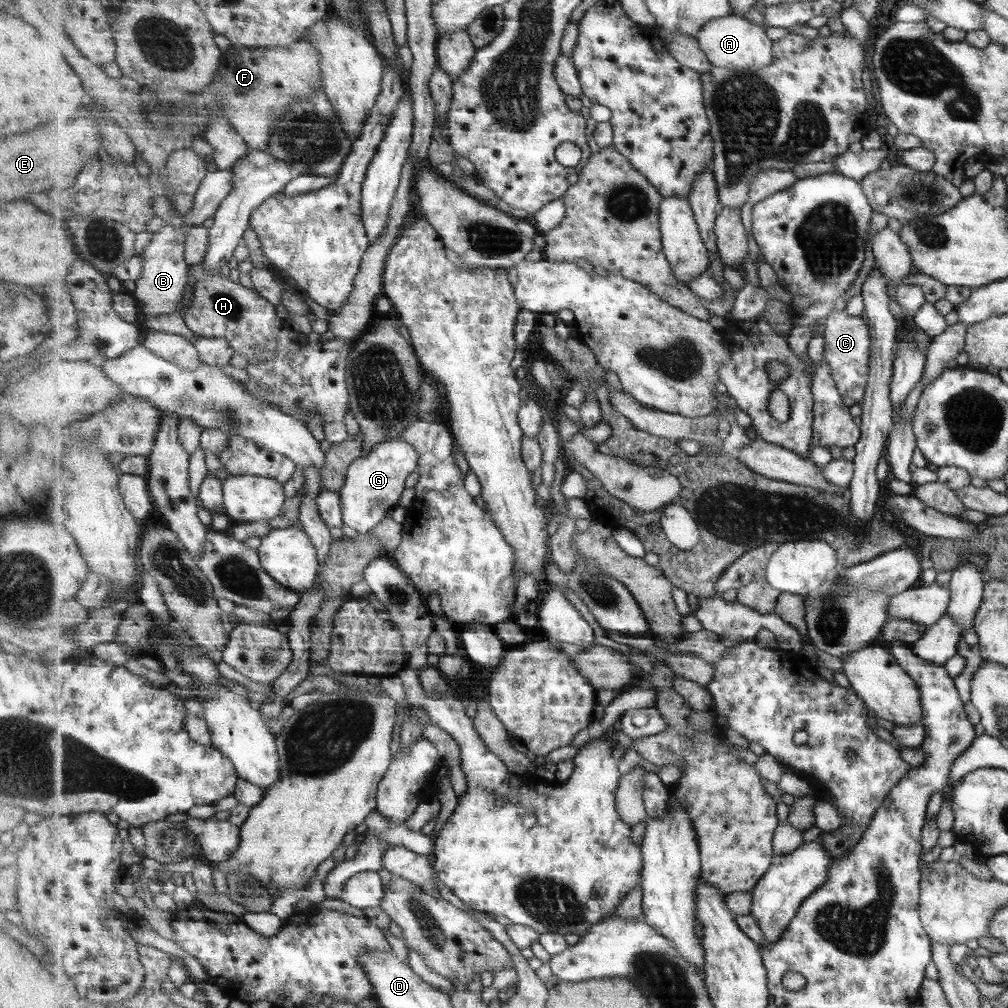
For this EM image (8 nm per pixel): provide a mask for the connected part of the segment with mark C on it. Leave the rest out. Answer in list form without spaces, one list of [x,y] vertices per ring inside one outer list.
[[[831,312],[825,318],[824,330],[824,358],[831,367],[833,380],[843,396],[856,400],[857,405],[862,404],[867,384],[867,363],[870,355],[870,334],[866,321],[862,316],[852,316],[845,313]]]

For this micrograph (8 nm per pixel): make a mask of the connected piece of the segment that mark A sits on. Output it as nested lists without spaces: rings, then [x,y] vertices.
[[[731,14],[708,22],[697,36],[697,40],[699,41],[701,48],[705,51],[705,54],[708,56],[708,59],[715,67],[745,69],[767,68],[768,66],[771,66],[774,61],[774,41],[767,36],[765,26],[761,27],[757,24],[753,24],[753,22],[741,15]]]

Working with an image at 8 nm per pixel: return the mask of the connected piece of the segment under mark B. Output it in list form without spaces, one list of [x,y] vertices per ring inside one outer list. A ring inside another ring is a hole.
[[[165,222],[165,226],[152,235],[153,237],[141,253],[144,260],[142,277],[135,283],[136,289],[132,292],[138,300],[143,319],[171,314],[180,308],[185,286],[189,284],[189,269],[191,268],[185,260],[187,233]]]

